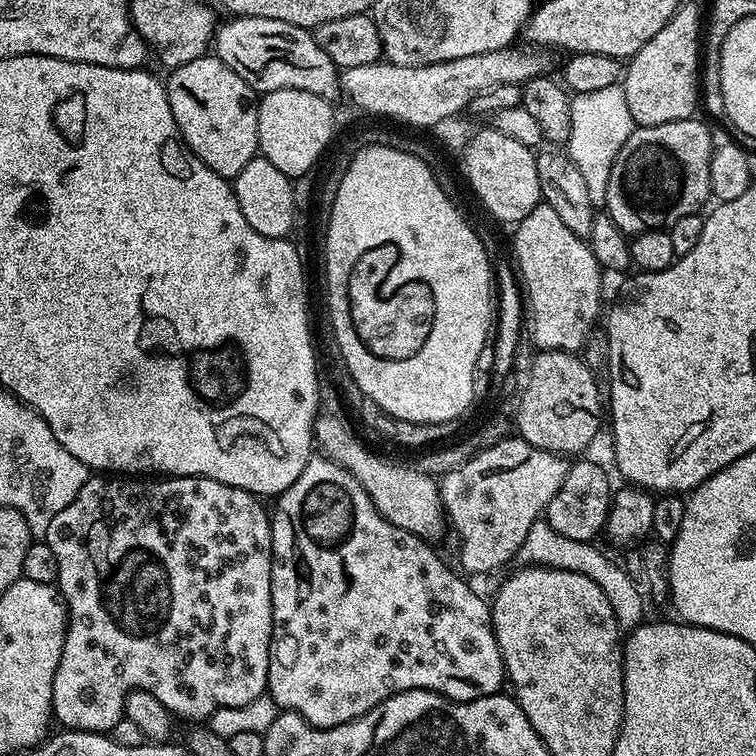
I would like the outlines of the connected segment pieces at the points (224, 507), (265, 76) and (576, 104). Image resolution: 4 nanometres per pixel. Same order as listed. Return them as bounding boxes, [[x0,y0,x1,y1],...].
[[46,475,272,733],[214,16,341,102],[566,84,634,206]]

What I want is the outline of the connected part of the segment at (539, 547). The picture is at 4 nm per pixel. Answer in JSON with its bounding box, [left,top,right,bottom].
[518,518,645,630]

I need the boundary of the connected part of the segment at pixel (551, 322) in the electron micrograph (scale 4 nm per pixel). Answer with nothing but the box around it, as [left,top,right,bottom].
[512,202,602,353]

